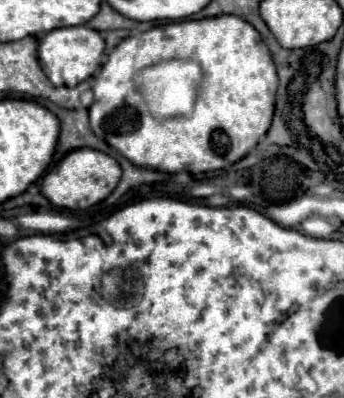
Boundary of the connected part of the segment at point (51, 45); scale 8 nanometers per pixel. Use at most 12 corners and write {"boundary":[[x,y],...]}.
{"boundary":[[88,26],[42,36],[38,58],[54,86],[90,78],[104,54]]}

